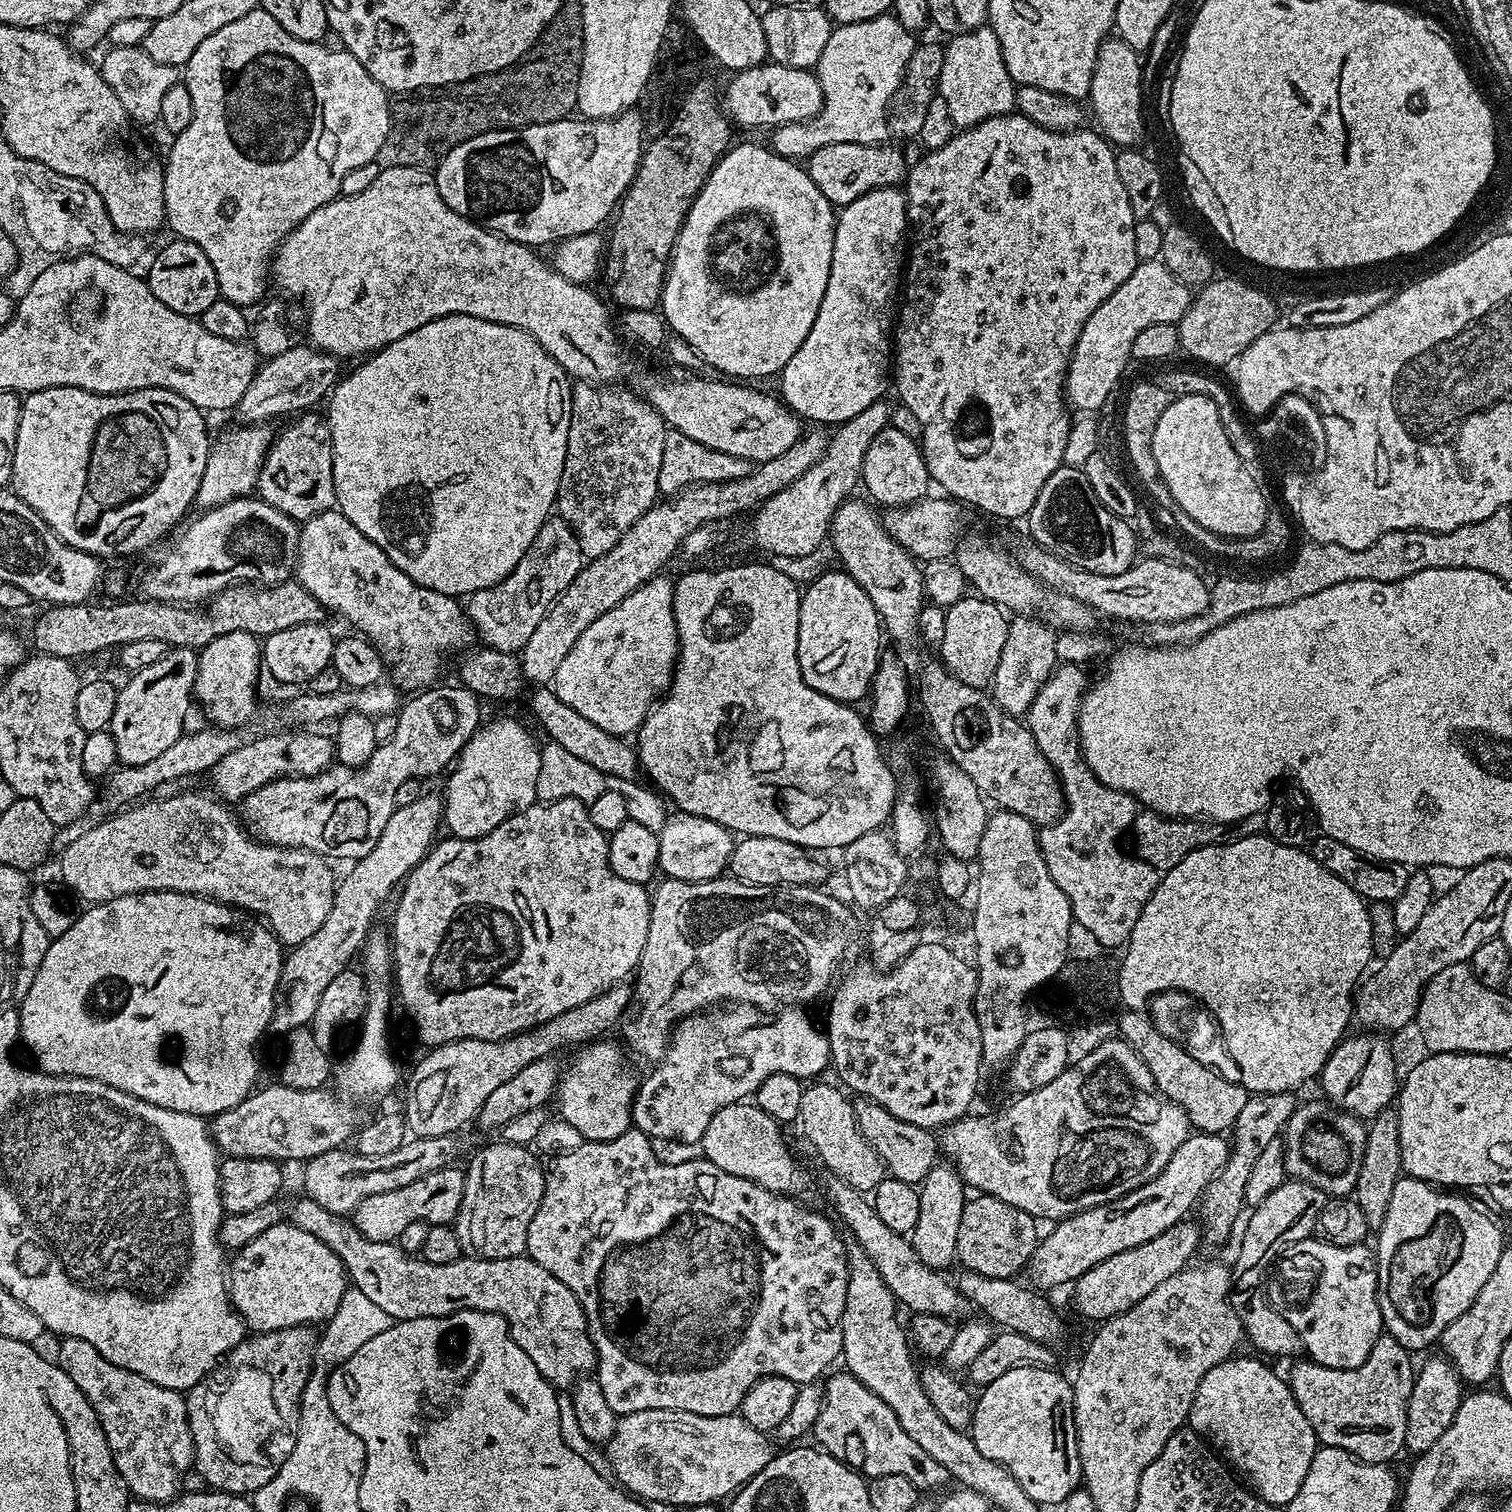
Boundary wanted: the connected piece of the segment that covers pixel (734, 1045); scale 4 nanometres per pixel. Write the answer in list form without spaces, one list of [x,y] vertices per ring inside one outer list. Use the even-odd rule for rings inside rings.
[[[716,1006],[711,1010],[701,1010],[695,1012],[692,1016],[687,1016],[685,1020],[680,1021],[672,1034],[672,1039],[664,1057],[655,1065],[656,1068],[648,1077],[639,1081],[636,1089],[636,1100],[632,1103],[632,1122],[639,1132],[644,1132],[652,1139],[668,1138],[680,1140],[682,1143],[698,1143],[706,1134],[706,1126],[710,1126],[710,1118],[714,1118],[714,1114],[718,1114],[718,1110],[722,1106],[730,1106],[731,1104],[739,1104],[747,1101],[757,1090],[758,1086],[762,1086],[762,1082],[766,1082],[766,1078],[770,1078],[770,1074],[794,1074],[801,1078],[816,1078],[820,1071],[825,1067],[829,1067],[832,1051],[828,1045],[828,1037],[820,1028],[804,1013],[805,1009],[800,1006],[789,1006],[781,1008],[773,1012],[762,1012],[758,1008],[751,1006]]]

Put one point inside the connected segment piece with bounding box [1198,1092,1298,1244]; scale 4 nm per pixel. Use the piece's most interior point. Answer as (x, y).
(1265, 1116)

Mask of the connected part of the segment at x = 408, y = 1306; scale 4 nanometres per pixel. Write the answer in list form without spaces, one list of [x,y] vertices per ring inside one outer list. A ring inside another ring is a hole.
[[[301,1195],[299,1199],[292,1212],[290,1208],[291,1223],[306,1230],[306,1234],[314,1234],[318,1242],[326,1242],[326,1246],[330,1246],[330,1250],[334,1250],[334,1254],[338,1254],[338,1258],[344,1263],[351,1287],[362,1290],[362,1294],[366,1294],[370,1302],[375,1302],[382,1310],[386,1310],[386,1314],[390,1314],[393,1321],[449,1316],[462,1310],[493,1312],[507,1322],[512,1341],[522,1346],[526,1358],[530,1358],[530,1362],[538,1366],[542,1378],[546,1378],[553,1388],[571,1389],[577,1380],[595,1369],[596,1347],[588,1333],[586,1314],[578,1298],[574,1298],[570,1286],[562,1286],[562,1282],[558,1282],[558,1278],[554,1278],[550,1270],[538,1266],[538,1262],[534,1262],[531,1256],[525,1254],[501,1260],[461,1258],[445,1264],[431,1264],[405,1252],[396,1242],[370,1242],[370,1238],[363,1236],[348,1216],[339,1216],[325,1210],[308,1196]]]

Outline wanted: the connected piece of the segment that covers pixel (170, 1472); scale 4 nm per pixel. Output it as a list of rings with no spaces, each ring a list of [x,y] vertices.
[[[63,1337],[59,1341],[60,1349],[54,1355],[55,1363],[60,1365],[62,1370],[66,1370],[66,1374],[70,1374],[70,1378],[74,1378],[78,1390],[82,1390],[82,1394],[86,1394],[86,1398],[90,1402],[90,1406],[94,1406],[94,1414],[98,1414],[98,1422],[102,1422],[102,1430],[106,1434],[106,1442],[110,1446],[110,1454],[114,1458],[114,1466],[118,1470],[118,1474],[122,1474],[122,1478],[126,1482],[129,1493],[137,1500],[153,1500],[156,1503],[164,1503],[167,1500],[174,1500],[181,1495],[182,1487],[180,1483],[184,1480],[188,1468],[193,1467],[194,1453],[197,1451],[197,1441],[192,1435],[193,1421],[188,1419],[189,1401],[184,1401],[185,1397],[181,1393],[170,1390],[166,1386],[158,1386],[154,1382],[150,1382],[150,1378],[142,1378],[142,1374],[134,1374],[134,1370],[126,1370],[122,1366],[114,1366],[114,1362],[110,1362],[106,1358],[102,1358],[102,1354],[98,1354],[98,1350],[94,1350],[94,1346],[90,1346],[90,1342],[86,1342],[82,1338]]]

